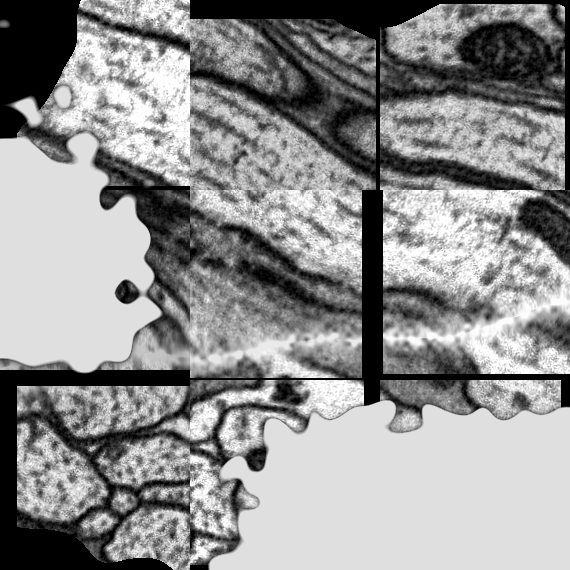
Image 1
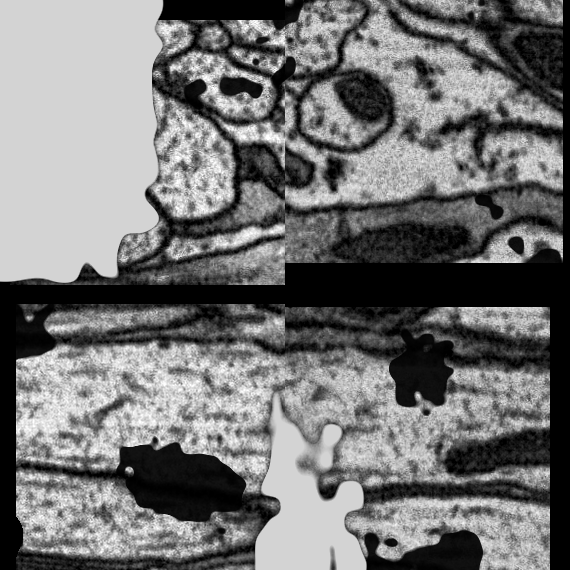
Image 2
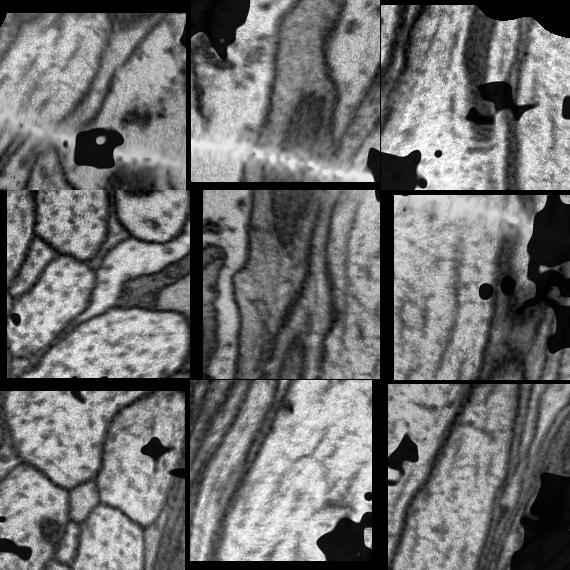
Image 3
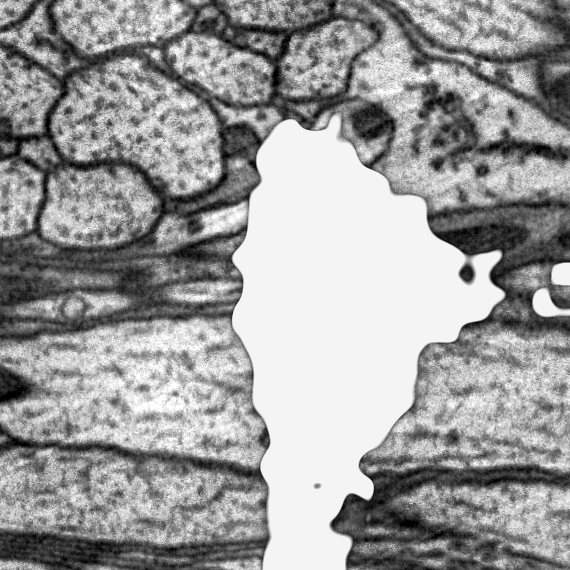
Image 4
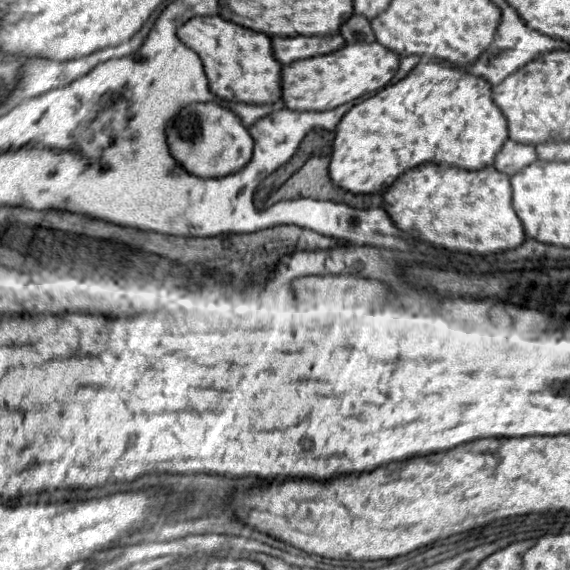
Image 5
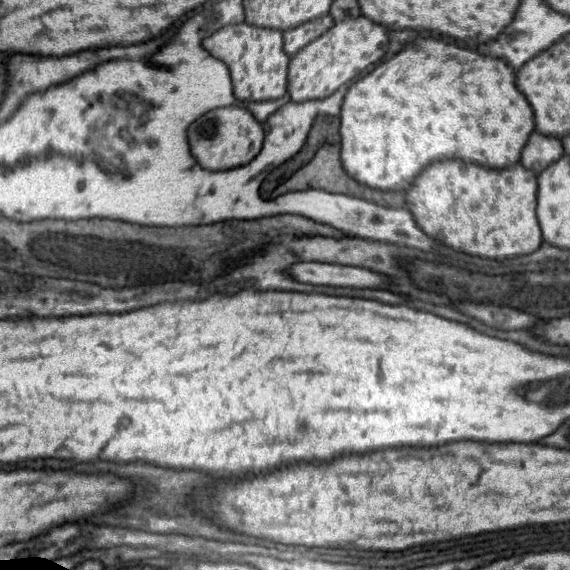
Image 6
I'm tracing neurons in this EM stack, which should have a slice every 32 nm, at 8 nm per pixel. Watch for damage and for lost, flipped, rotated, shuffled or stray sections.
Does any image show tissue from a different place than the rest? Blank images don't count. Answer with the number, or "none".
none

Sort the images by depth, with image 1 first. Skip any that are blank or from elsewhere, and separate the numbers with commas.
1, 2, 3, 4, 5, 6

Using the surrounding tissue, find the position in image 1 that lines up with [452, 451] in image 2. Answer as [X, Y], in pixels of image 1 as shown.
[523, 220]

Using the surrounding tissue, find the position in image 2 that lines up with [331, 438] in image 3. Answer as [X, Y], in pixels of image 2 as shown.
[150, 395]

